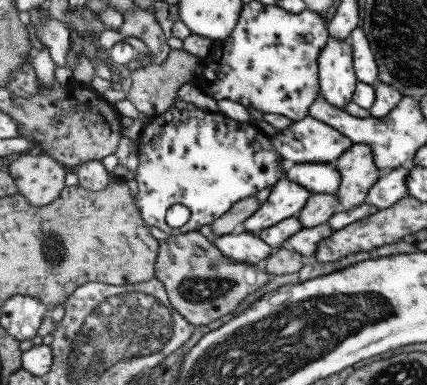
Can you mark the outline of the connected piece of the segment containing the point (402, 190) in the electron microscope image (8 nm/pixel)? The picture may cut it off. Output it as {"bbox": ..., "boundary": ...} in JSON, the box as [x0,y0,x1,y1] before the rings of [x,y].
{"bbox":[365,165,409,209],"boundary":[[[409,165],[382,173],[378,182],[369,190],[365,202],[383,209],[408,196],[408,176]]]}

